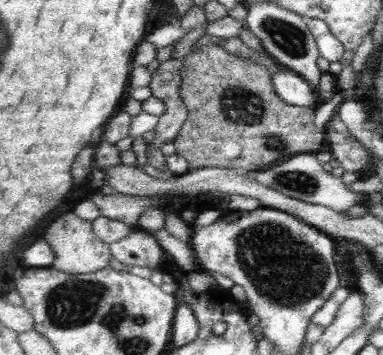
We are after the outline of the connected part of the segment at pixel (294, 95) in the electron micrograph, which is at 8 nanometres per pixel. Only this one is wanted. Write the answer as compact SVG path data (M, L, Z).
M284 68L274 74L273 82L280 99L289 105L308 108L317 104L315 89L308 80L291 69Z

